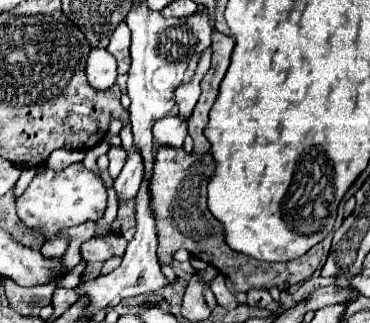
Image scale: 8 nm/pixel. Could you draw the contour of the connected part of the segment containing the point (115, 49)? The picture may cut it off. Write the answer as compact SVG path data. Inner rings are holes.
M121 23L115 29L115 33L111 35L111 41L107 45L107 51L117 59L121 75L125 75L129 71L129 41L131 41L129 27L125 23Z

